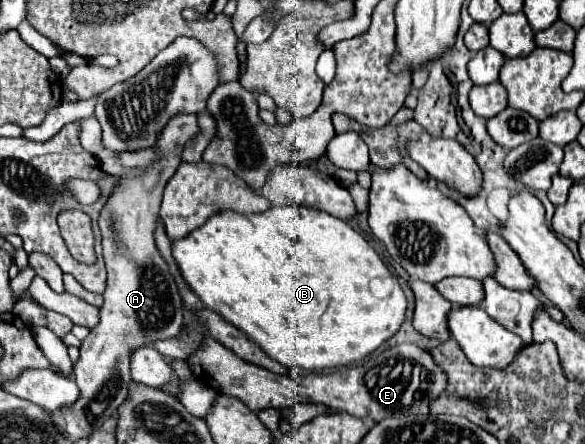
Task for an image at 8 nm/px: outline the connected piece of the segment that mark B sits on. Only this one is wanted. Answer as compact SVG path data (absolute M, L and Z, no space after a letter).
M278 206L278 208L268 208L262 214L252 214L252 216L240 216L238 212L222 212L212 216L202 228L196 232L188 234L184 240L178 240L172 244L172 256L178 262L178 268L188 282L188 286L202 298L206 308L218 310L218 314L240 328L250 340L260 344L260 348L276 362L294 368L306 368L306 370L328 370L328 368L340 368L340 366L350 366L366 356L370 356L376 348L380 348L386 340L390 340L402 326L404 314L406 314L406 296L396 280L396 276L386 268L382 258L376 254L376 250L344 220L330 216L328 212L322 212L318 208L306 208L306 206Z

